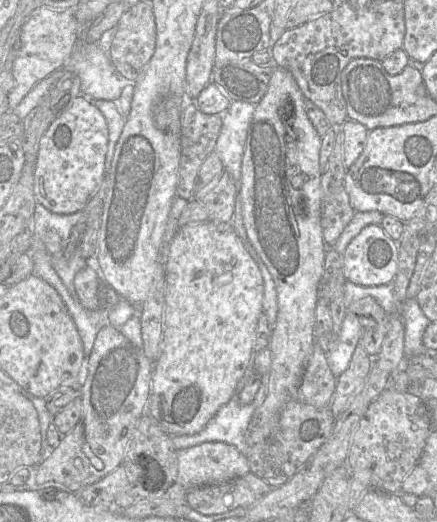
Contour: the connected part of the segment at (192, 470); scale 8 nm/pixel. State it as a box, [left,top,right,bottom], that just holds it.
[176,442,250,490]

